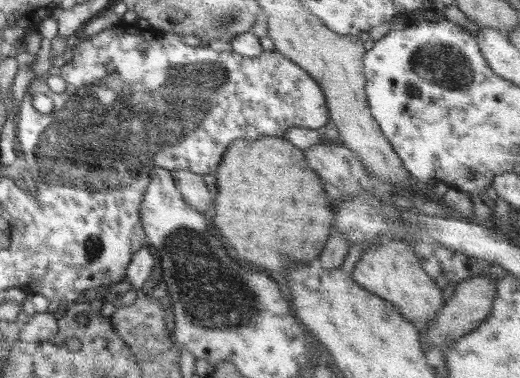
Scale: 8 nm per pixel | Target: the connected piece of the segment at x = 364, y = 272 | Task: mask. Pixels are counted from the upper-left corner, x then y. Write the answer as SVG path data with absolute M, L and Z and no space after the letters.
M391 240L391 242L386 242L383 245L367 250L361 255L362 257L357 262L351 275L352 280L370 294L378 298L383 298L383 300L397 306L405 319L416 324L421 324L426 321L431 321L435 317L436 312L443 308L442 289L423 270L420 261L414 253L414 249L406 240Z

